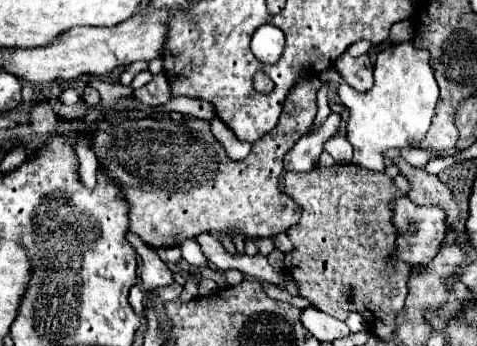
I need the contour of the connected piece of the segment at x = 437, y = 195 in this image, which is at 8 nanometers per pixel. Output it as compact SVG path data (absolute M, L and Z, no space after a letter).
M402 157L394 159L394 165L400 169L400 175L404 175L410 181L410 191L408 197L416 203L416 205L442 205L442 209L446 209L448 213L448 225L454 225L458 219L458 205L450 193L450 189L446 187L446 183L442 183L436 175L426 173L424 169L416 169L410 163L406 163Z

